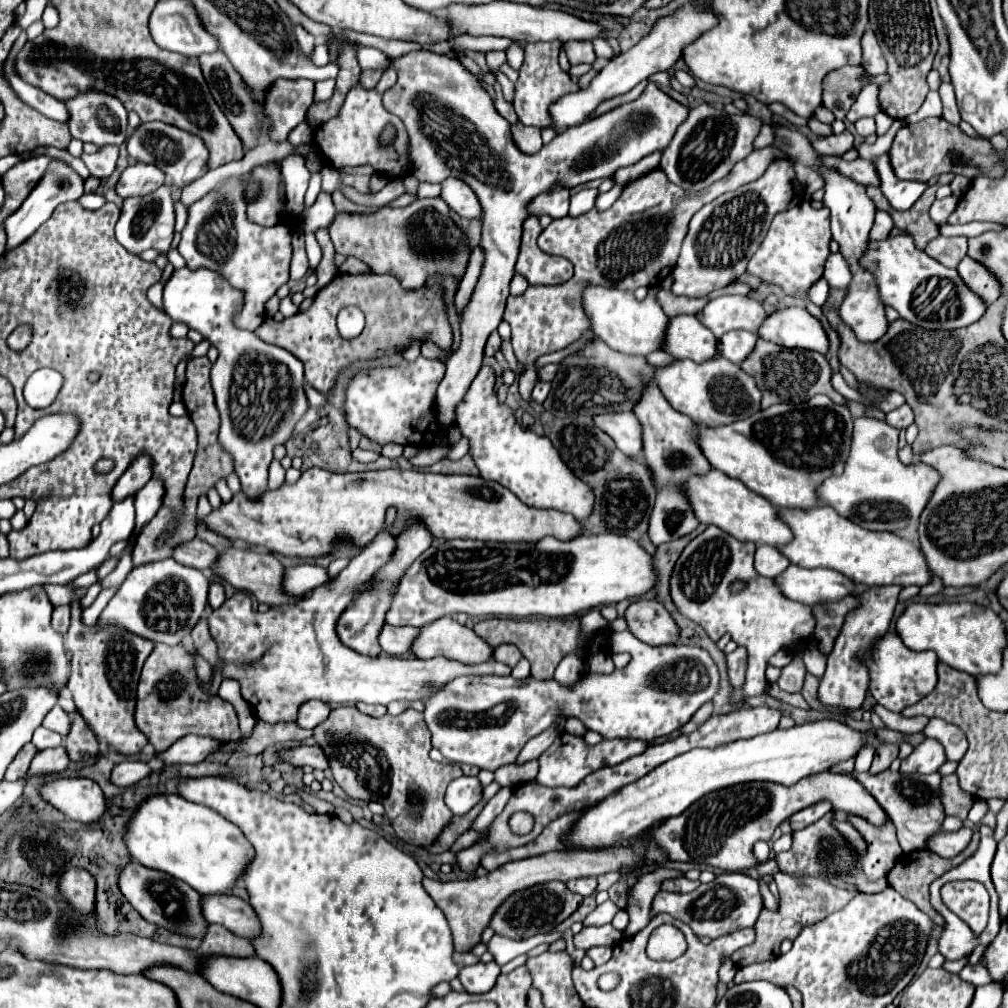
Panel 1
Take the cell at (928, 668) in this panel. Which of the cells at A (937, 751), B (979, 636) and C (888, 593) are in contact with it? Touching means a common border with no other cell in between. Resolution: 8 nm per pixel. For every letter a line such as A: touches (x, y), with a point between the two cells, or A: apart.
A: apart
B: touches (914, 649)
C: touches (863, 663)

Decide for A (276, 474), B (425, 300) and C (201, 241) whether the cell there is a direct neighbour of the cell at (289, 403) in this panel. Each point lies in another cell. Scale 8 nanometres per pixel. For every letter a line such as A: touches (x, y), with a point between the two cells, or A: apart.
A: touches (267, 473)
B: touches (284, 349)
C: touches (233, 288)

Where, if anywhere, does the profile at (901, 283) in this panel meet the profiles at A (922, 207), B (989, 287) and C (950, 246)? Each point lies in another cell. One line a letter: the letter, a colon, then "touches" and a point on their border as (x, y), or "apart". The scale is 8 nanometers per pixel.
A: touches (913, 240)
B: touches (968, 287)
C: touches (938, 261)

